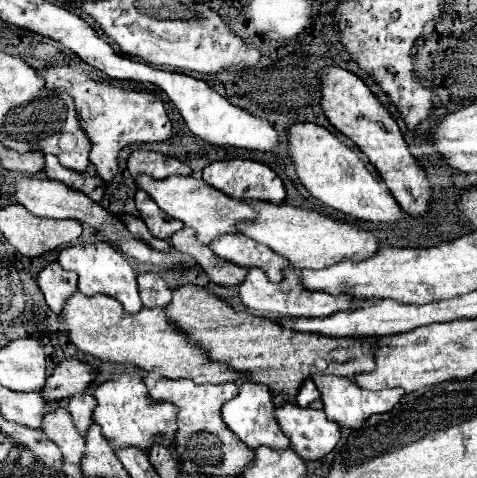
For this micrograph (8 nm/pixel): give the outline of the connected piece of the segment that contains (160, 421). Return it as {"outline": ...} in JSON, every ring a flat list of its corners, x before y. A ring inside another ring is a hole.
{"outline":[[116,374,112,380,104,380,96,386,94,398,98,400,98,406,94,410,92,420,100,424,102,436,110,442,112,448,124,448,124,446,136,446,142,450,148,450,152,446,154,436,162,434,166,442,174,440,176,434,176,406,172,402,168,404,150,404,146,384,142,376,138,374]]}

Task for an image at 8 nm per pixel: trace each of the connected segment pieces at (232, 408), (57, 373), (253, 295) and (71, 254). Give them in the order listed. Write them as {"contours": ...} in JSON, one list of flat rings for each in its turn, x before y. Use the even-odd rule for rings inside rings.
{"contours":[[[244,382,240,386,238,396,222,406,222,420,252,450,256,450,258,446,270,446,274,450,290,448,290,440,278,428,278,422,276,422,276,416,274,416,274,404,272,404,270,392,264,384]],[[78,360,60,362,54,372,46,380,46,388,38,390,46,402,58,402,62,398,70,398,82,390,86,390,94,382,94,374,90,366]],[[250,268,244,282,238,286,238,296,240,296,240,302,254,314,282,314,282,316,306,316,306,318,314,318,314,316,330,316,332,312,338,312,338,310,346,310,350,308,350,298,352,296,332,296,332,294,326,294,326,292,312,292,312,290,306,290,298,276,294,274,284,274,282,282,274,284,266,278,264,272,260,272,258,268]],[[96,242,96,244,74,244,66,246,58,254,58,262,62,268,72,270,78,274,78,290,86,296,94,294,108,294,116,298,126,312,136,314,142,310,142,300,138,296,138,284,136,284,136,272,130,264,130,258,122,254,118,248,114,248,108,242]]]}

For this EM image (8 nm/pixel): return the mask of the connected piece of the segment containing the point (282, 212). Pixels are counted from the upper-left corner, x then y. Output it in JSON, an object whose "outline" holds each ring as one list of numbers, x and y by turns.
{"outline":[[264,200,244,202,256,210,256,218,238,224,238,232,286,256,298,268,324,268,342,260,364,260,378,252,378,240,370,232,314,210,294,208,290,204,266,204]]}

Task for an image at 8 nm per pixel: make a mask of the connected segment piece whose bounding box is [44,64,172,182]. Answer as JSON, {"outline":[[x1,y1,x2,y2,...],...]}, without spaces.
{"outline":[[50,64,44,68,44,80,46,80,46,88,68,92,74,98,82,130,88,134,92,142,90,162,96,166,104,182,110,182,118,170,116,158,120,148,134,142,162,142,162,140,168,140,172,134,172,124,166,116,164,104,152,94,124,90,112,84,102,84,88,78,84,72,78,72,70,66,56,66,56,64]]}

